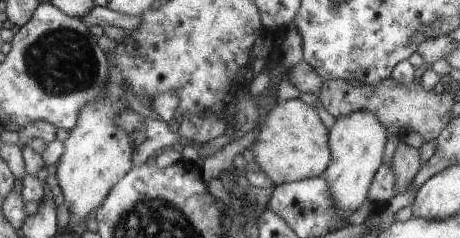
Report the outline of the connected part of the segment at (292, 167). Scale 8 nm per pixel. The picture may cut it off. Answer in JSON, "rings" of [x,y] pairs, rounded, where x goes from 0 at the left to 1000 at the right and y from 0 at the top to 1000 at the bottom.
{"rings":[[[652,408],[604,424],[576,483],[543,626],[565,710],[600,782],[702,735],[722,676],[722,634],[713,626],[713,542],[696,508],[683,445],[665,437]]]}

